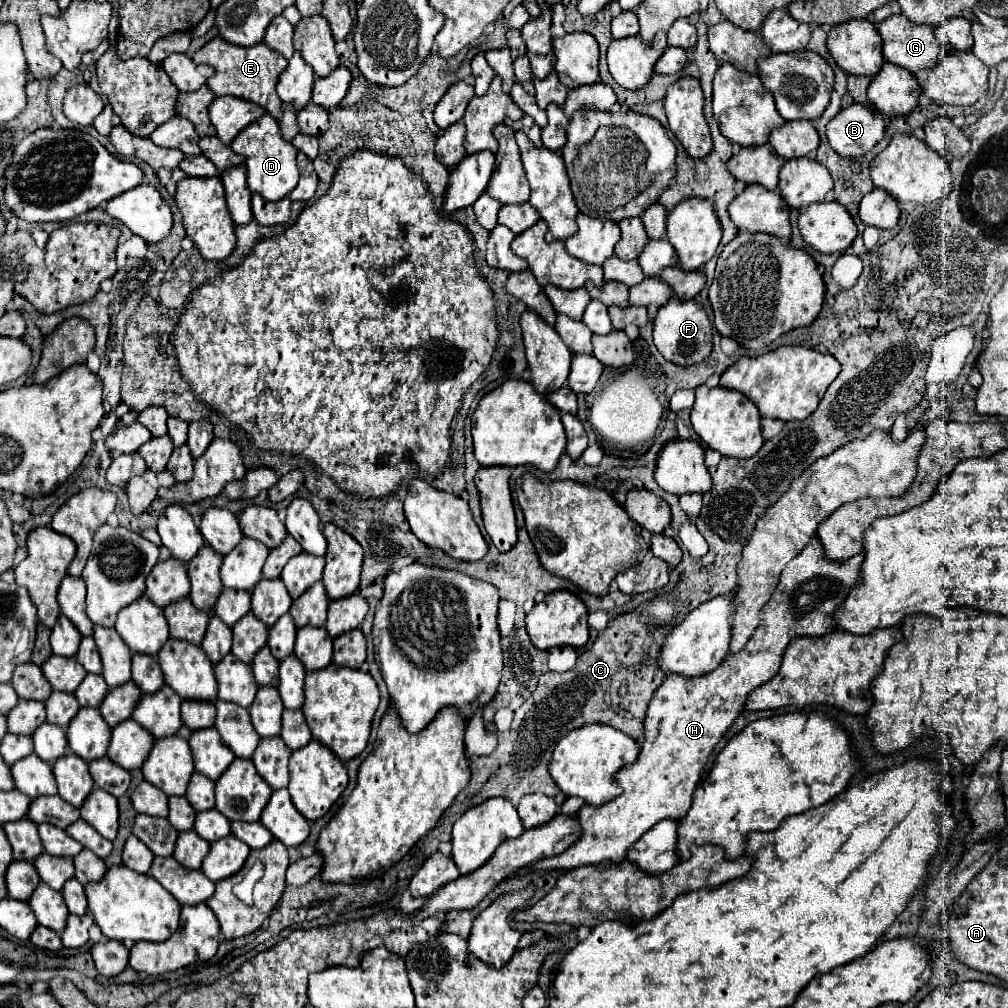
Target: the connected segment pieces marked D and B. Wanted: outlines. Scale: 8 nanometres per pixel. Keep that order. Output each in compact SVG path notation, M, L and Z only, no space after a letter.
M263 115L259 121L243 129L243 133L239 133L239 137L235 137L235 141L231 143L231 149L247 159L247 187L251 193L259 193L267 201L279 201L295 189L299 181L299 171L295 163L297 149L281 139L279 125L271 115Z
M853 103L827 123L827 139L843 157L861 157L871 151L885 133L883 115L871 105Z

